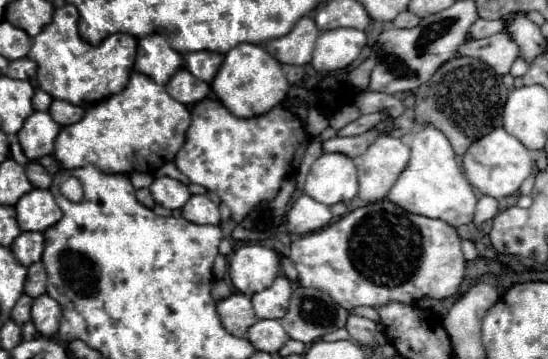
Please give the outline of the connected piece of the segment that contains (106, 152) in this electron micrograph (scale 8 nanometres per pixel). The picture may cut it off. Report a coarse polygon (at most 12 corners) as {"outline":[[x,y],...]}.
{"outline":[[133,71],[121,93],[61,129],[61,169],[153,175],[191,113]]}

